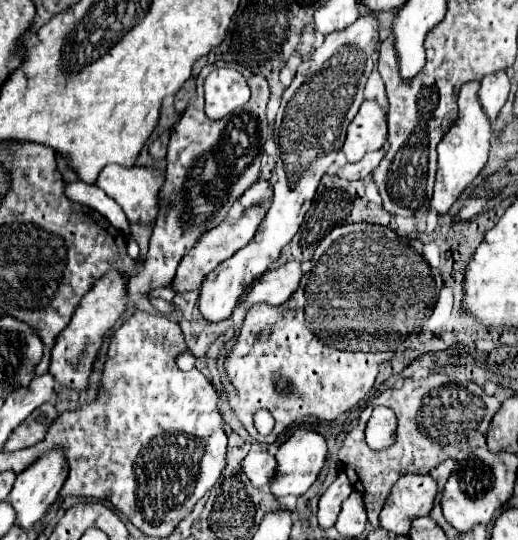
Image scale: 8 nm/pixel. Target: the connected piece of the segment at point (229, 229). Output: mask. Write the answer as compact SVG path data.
M267 204L251 206L251 208L243 210L239 216L235 216L235 218L225 218L219 226L215 226L213 230L203 234L203 238L199 238L199 242L193 246L193 250L185 254L185 264L179 264L179 270L177 270L175 280L173 280L173 290L175 292L189 292L189 290L201 288L203 278L211 270L215 270L223 260L227 260L239 248L243 248L243 246L247 246L251 242L251 238L257 232L257 226L263 222L263 218L267 214L267 208L269 208Z

